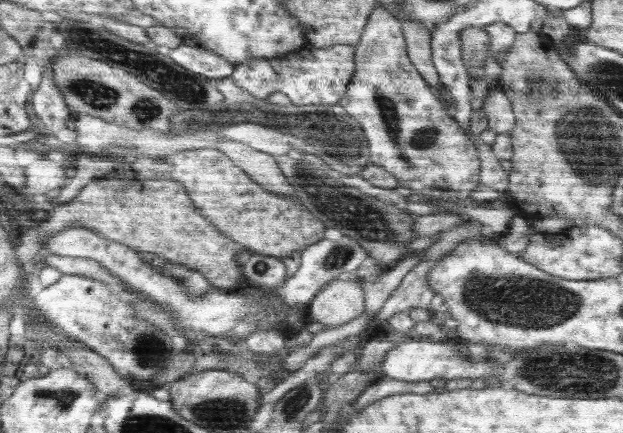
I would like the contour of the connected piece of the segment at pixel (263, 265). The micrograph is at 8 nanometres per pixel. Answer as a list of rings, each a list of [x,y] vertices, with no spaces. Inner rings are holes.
[[[249,253],[243,266],[243,273],[250,284],[264,289],[282,286],[287,276],[283,259],[258,253]]]

